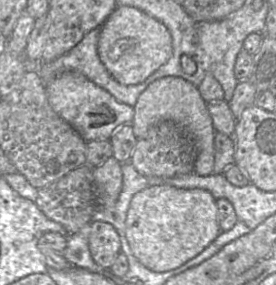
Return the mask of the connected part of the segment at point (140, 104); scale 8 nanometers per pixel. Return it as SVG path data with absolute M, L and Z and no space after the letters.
M166 76L151 83L139 95L133 108L132 127L136 139L143 138L152 126L161 121L173 121L189 135L194 144L196 159L193 173L199 176L208 176L213 173L216 131L207 110L207 103L201 97L198 87L181 77Z

